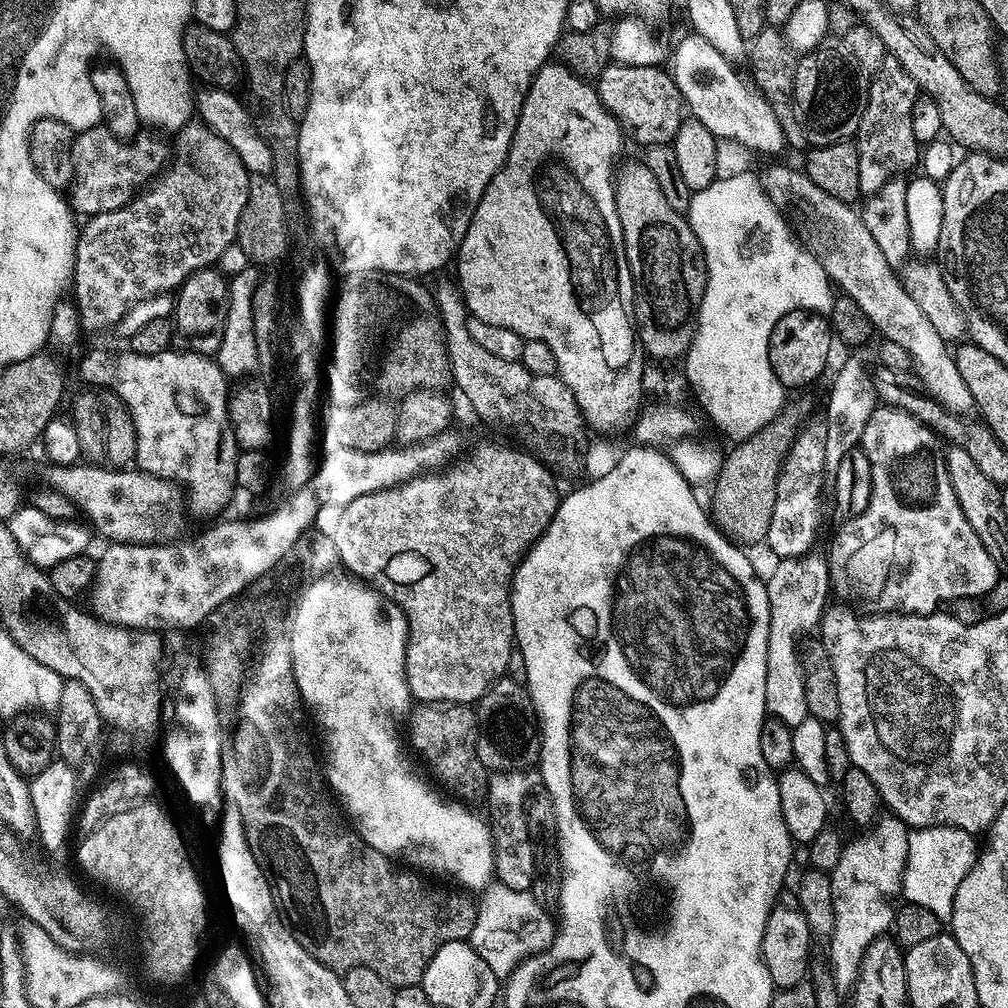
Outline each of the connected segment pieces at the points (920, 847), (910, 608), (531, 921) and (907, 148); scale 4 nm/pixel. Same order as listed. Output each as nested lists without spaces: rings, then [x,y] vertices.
[[[938,826],[915,829],[910,844],[910,879],[906,884],[907,895],[912,895],[909,896],[911,903],[926,906],[926,910],[932,911],[941,922],[951,921],[958,886],[962,886],[962,878],[966,878],[968,871],[976,865],[976,840],[973,833],[961,828]]]
[[[878,406],[873,410],[860,444],[870,458],[872,493],[870,506],[858,517],[849,519],[848,532],[840,536],[840,556],[844,559],[844,576],[848,584],[873,609],[882,612],[912,612],[928,616],[947,600],[964,600],[967,596],[984,596],[996,584],[996,560],[988,553],[985,541],[966,522],[944,461],[928,447],[934,434],[922,422],[901,408]]]
[[[492,886],[483,893],[484,901],[479,901],[470,943],[498,977],[509,977],[524,960],[547,952],[556,938],[557,922],[552,921],[551,914],[532,895],[531,891]]]
[[[881,72],[870,82],[867,108],[863,111],[862,122],[854,143],[859,154],[859,190],[863,197],[877,195],[887,183],[908,171],[920,160],[920,145],[914,138],[911,125],[914,102],[920,95],[917,84],[904,73],[896,76]]]

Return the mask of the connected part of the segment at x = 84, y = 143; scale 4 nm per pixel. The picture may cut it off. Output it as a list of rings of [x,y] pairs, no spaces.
[[[93,126],[87,128],[85,132],[79,133],[72,141],[72,183],[70,185],[70,193],[72,192],[72,208],[76,212],[81,212],[81,217],[87,218],[89,216],[97,216],[98,214],[102,214],[103,212],[109,212],[110,210],[118,210],[122,206],[126,206],[130,201],[132,201],[132,197],[137,195],[145,186],[151,185],[153,181],[157,179],[165,171],[166,165],[170,160],[170,144],[163,140],[160,135],[155,131],[145,132],[145,130],[140,130],[136,132],[134,136],[129,139],[120,139],[116,135],[114,135],[111,130],[109,130],[105,126]]]

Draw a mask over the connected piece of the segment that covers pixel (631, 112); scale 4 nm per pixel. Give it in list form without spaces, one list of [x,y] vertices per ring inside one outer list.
[[[608,64],[595,81],[596,92],[640,146],[671,144],[686,119],[686,105],[671,71],[660,66]]]

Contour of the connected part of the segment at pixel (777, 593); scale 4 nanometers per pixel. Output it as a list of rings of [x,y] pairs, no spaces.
[[[817,554],[785,556],[769,576],[770,638],[766,654],[766,712],[789,726],[802,723],[808,714],[808,682],[805,661],[800,661],[796,643],[807,632],[815,633],[829,603],[828,566]]]

